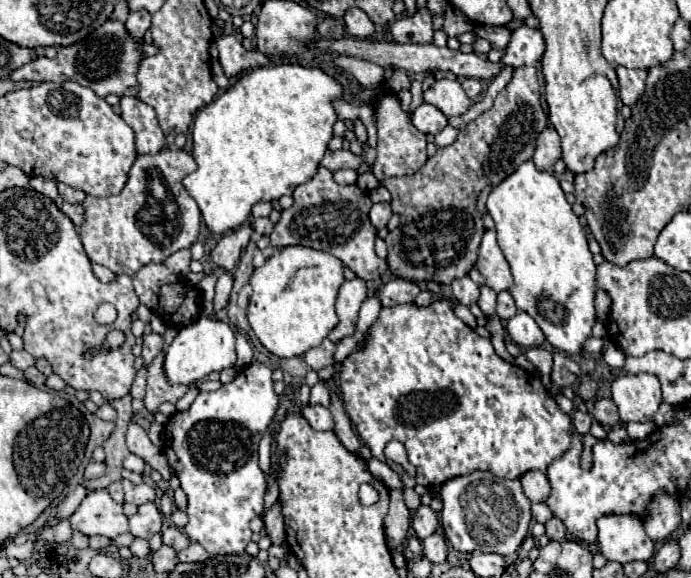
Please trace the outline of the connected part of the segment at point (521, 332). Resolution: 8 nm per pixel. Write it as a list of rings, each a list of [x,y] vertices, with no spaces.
[[[518,311],[508,323],[506,323],[506,329],[510,333],[510,339],[516,343],[516,345],[522,345],[522,347],[540,347],[546,343],[546,337],[542,333],[542,329],[536,325],[536,321],[524,313],[524,311]]]

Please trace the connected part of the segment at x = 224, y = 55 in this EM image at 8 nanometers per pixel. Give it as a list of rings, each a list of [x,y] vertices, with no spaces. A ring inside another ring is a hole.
[[[220,35],[216,41],[218,53],[220,53],[220,65],[226,73],[226,77],[236,77],[242,71],[250,71],[256,67],[264,67],[270,63],[266,55],[260,55],[256,51],[246,51],[240,41],[236,41],[234,35]],[[228,39],[228,43],[226,43]]]

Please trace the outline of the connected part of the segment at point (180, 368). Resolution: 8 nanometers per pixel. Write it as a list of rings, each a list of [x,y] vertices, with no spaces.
[[[198,317],[192,325],[186,325],[178,331],[176,339],[164,349],[164,375],[172,385],[190,385],[206,379],[212,371],[222,371],[226,367],[234,367],[236,351],[234,351],[234,331],[228,323]]]

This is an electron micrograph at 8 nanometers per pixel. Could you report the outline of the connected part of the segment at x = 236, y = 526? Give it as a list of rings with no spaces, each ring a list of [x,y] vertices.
[[[254,361],[254,365],[248,365],[246,369],[242,369],[242,371],[236,375],[236,379],[234,379],[232,383],[222,385],[222,387],[220,387],[218,391],[214,391],[214,393],[200,393],[200,395],[194,399],[194,403],[190,405],[188,411],[174,413],[174,415],[170,417],[170,421],[168,421],[168,425],[166,425],[166,431],[168,431],[168,433],[166,433],[164,453],[166,453],[166,457],[168,457],[170,469],[172,469],[174,475],[180,479],[182,491],[184,491],[186,497],[188,497],[188,511],[186,511],[186,513],[188,513],[188,525],[184,527],[184,533],[188,535],[190,541],[200,543],[212,557],[214,557],[214,555],[230,555],[230,553],[242,555],[244,549],[246,549],[246,545],[250,543],[252,531],[250,531],[248,523],[250,523],[250,519],[254,519],[256,515],[262,515],[262,503],[264,503],[264,493],[266,493],[266,477],[264,477],[264,473],[262,473],[262,469],[260,469],[260,465],[258,465],[258,441],[260,441],[262,433],[266,431],[266,427],[270,425],[272,417],[276,415],[276,409],[278,409],[278,395],[276,395],[274,389],[272,389],[272,371],[270,371],[266,365],[262,365],[260,361]]]

